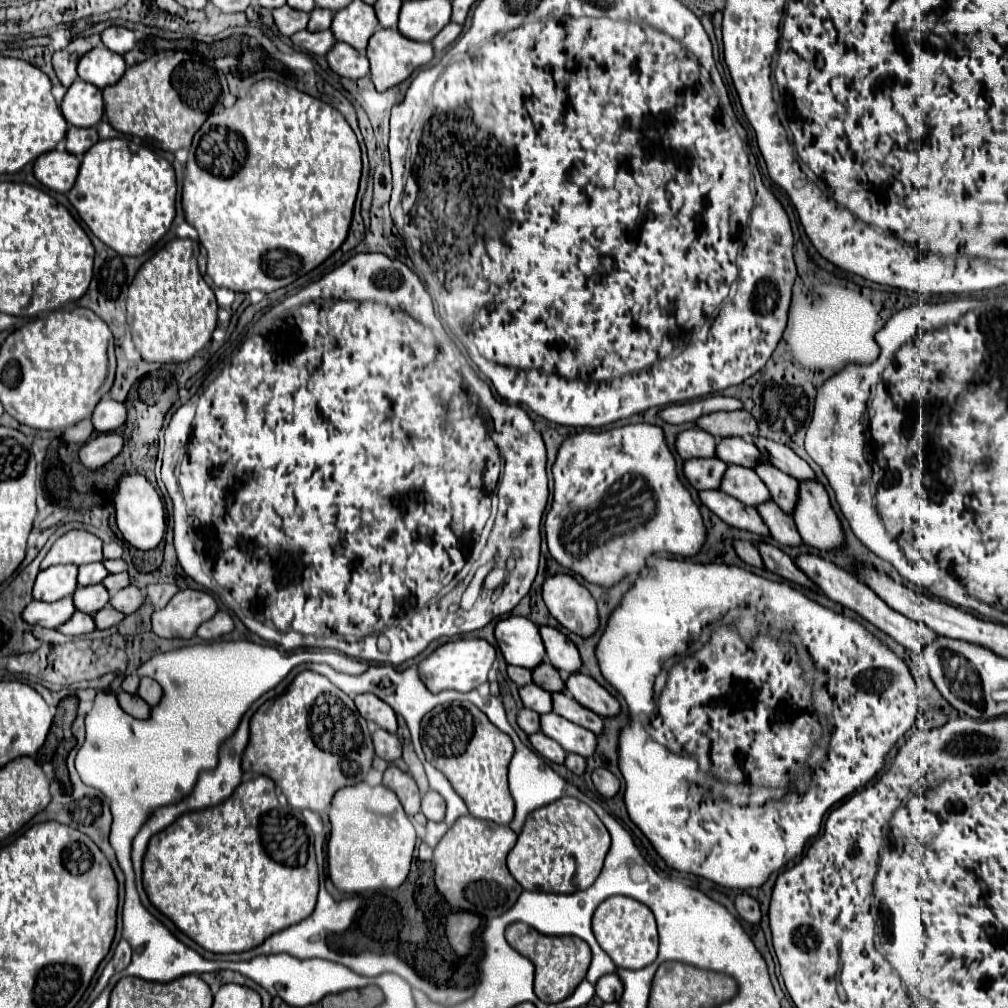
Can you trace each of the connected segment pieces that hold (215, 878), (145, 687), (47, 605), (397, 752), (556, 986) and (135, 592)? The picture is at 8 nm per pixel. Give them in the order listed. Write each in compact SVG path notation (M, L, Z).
M257 776L241 782L219 806L187 812L155 834L143 860L143 886L149 900L199 946L215 954L239 954L259 946L275 932L299 924L315 910L319 872L301 814L281 808L275 784L267 776Z
M141 678L141 684L139 684L139 692L137 692L149 706L157 706L161 702L161 696L163 696L163 690L161 686L153 680L153 678Z
M67 596L57 602L39 602L33 600L25 610L23 610L23 620L29 624L39 624L43 628L57 628L65 624L73 614L75 614L75 604L73 598Z
M377 730L373 732L373 744L375 744L375 754L387 762L393 762L401 758L401 742L395 734L387 730Z
M511 924L505 930L505 938L519 954L535 964L535 994L543 1002L561 1002L569 998L591 964L591 948L577 936L545 936L527 924Z
M127 586L125 590L117 592L115 596L111 596L111 606L123 614L133 614L137 612L143 604L145 604L145 594L141 588L137 586Z

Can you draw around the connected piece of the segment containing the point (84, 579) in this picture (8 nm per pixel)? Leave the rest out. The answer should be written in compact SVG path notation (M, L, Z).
M101 562L97 564L85 564L79 568L79 586L91 586L91 584L101 584L109 572Z

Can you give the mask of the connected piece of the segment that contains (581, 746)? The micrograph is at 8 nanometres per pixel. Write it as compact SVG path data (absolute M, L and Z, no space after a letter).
M555 712L541 716L541 732L559 742L567 752L581 754L583 758L593 756L597 748L597 736L591 730L585 730L577 724L571 724L569 720L561 718Z

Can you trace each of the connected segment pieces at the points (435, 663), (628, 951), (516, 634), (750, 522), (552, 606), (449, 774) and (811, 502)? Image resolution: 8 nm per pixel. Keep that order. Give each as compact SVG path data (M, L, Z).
M459 638L451 640L443 646L439 646L429 658L425 658L419 664L419 674L425 686L431 692L443 692L443 690L457 690L457 692L469 692L487 682L487 674L495 662L495 648L483 640L483 638Z
M611 896L599 904L593 916L593 934L599 946L611 956L615 966L627 970L639 970L649 966L657 958L659 936L653 912L639 900L627 896Z
M509 616L499 620L495 638L507 664L533 670L545 660L545 646L539 636L539 628L527 618Z
M705 490L705 492L699 492L699 498L713 514L717 514L729 526L759 534L763 538L771 536L769 528L765 526L763 518L759 516L759 512L751 506L745 506L745 504L737 502L729 494L725 494L721 490Z
M557 574L545 580L543 598L551 616L567 630L581 638L589 638L599 628L597 604L587 588L573 576Z
M449 702L433 708L429 714L425 714L421 722L421 744L427 762L445 774L453 790L467 804L471 816L477 816L481 820L491 820L497 824L509 824L513 820L515 804L507 788L507 766L515 754L515 746L511 746L511 738L505 732L501 732L497 726L493 726L477 706L473 706L471 702Z
M801 482L799 486L801 492L793 520L803 542L821 552L841 550L845 546L845 534L823 484Z

